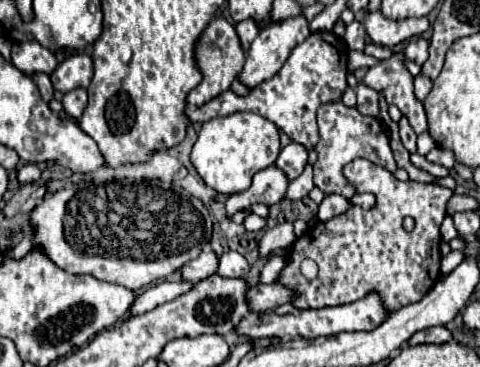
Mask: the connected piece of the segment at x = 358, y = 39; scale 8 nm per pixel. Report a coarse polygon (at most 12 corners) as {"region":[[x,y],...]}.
{"region":[[351,22],[345,32],[349,50],[365,48],[365,28]]}

